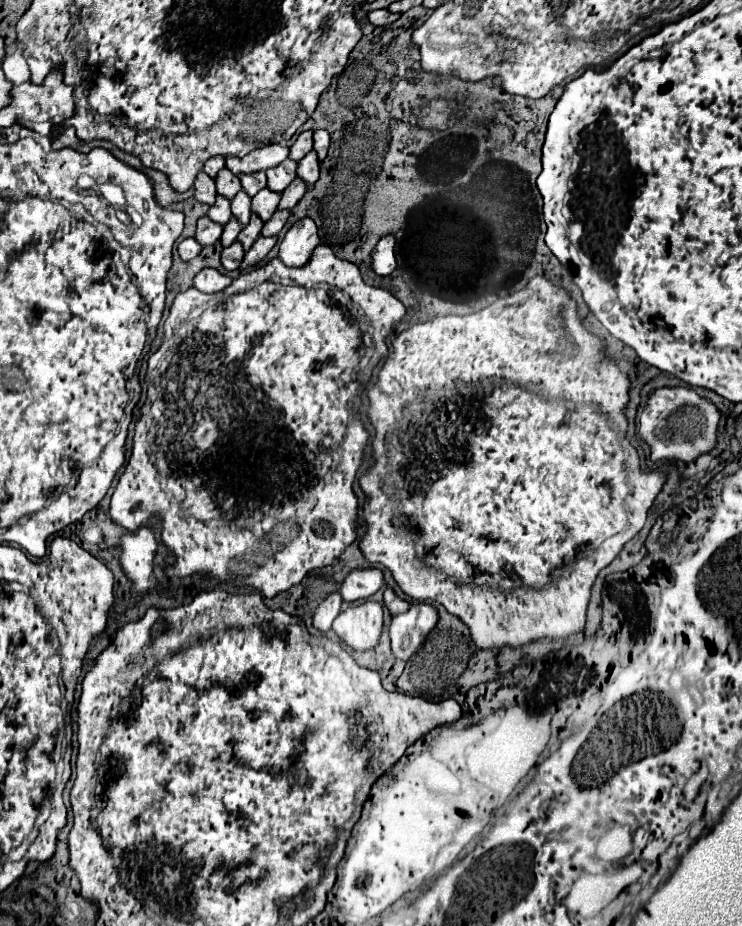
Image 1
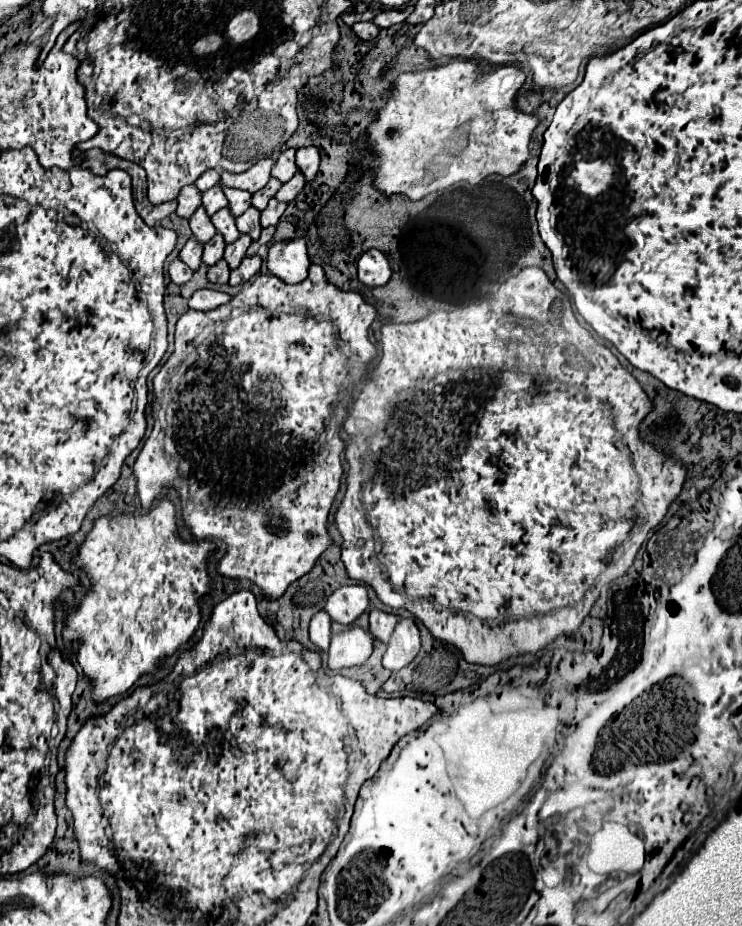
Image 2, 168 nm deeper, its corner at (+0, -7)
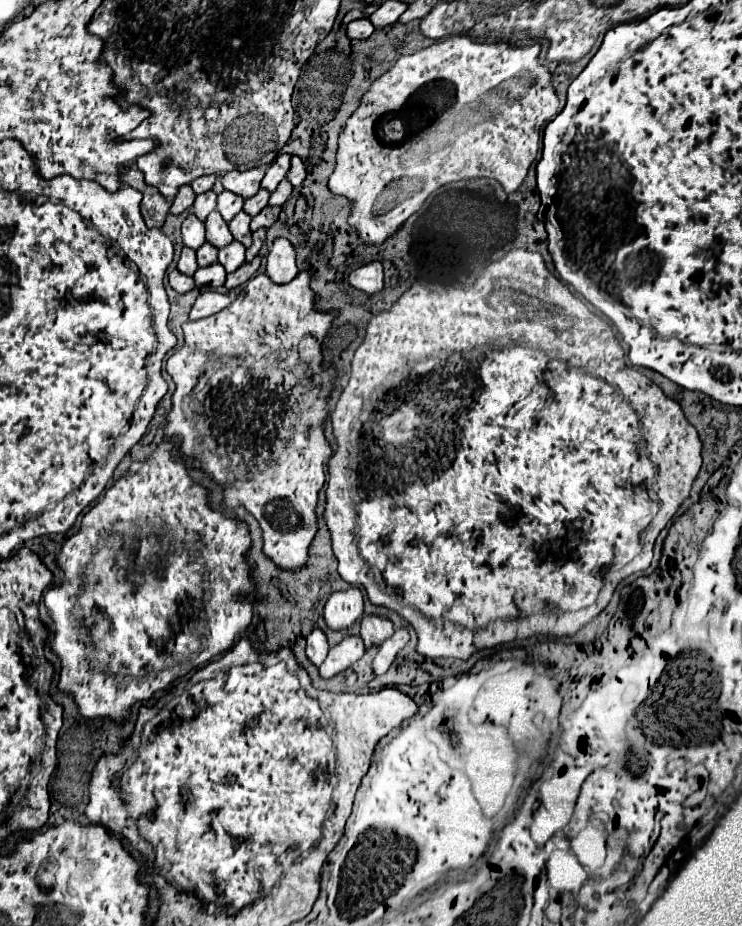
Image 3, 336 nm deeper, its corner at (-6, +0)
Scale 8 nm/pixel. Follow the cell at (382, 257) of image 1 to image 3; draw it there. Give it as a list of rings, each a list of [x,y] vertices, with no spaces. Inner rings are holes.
[[[368,262],[368,264],[352,270],[348,276],[348,286],[366,294],[366,296],[380,292],[384,286],[382,264],[380,262]]]

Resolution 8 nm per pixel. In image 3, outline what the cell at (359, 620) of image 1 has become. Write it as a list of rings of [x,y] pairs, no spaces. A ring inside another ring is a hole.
[[[346,636],[338,646],[330,648],[326,660],[320,664],[318,672],[322,678],[332,678],[340,672],[344,672],[346,668],[350,668],[356,660],[360,660],[364,656],[364,648],[362,648],[362,638],[360,636]]]

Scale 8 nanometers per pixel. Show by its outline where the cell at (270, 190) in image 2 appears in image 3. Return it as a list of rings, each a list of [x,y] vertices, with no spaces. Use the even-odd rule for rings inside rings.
[[[260,190],[258,194],[254,194],[252,198],[248,198],[246,202],[244,202],[244,212],[246,214],[250,214],[250,216],[256,216],[264,206],[266,206],[266,200],[270,198],[270,194],[266,192],[266,190]]]

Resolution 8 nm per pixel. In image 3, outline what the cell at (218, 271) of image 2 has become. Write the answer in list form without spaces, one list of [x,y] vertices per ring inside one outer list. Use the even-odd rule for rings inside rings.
[[[216,262],[216,264],[212,264],[212,266],[198,268],[196,274],[194,274],[192,278],[194,278],[194,284],[196,284],[198,288],[202,288],[202,286],[218,288],[218,286],[224,284],[224,280],[226,280],[226,272],[224,272],[224,268]]]

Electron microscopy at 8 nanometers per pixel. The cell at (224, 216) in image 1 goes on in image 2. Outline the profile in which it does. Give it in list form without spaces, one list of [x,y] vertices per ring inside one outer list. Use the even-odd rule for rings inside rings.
[[[200,207],[192,217],[190,217],[190,229],[194,233],[194,237],[200,243],[206,243],[210,237],[216,235],[216,227],[210,223],[210,215],[206,213],[204,207]]]

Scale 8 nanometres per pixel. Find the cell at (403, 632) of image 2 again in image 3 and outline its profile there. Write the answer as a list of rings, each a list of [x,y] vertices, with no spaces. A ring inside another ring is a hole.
[[[400,628],[400,630],[394,632],[392,638],[388,638],[384,644],[380,644],[380,650],[378,650],[378,654],[374,656],[374,662],[372,662],[372,672],[376,676],[384,674],[390,668],[390,664],[394,662],[398,650],[404,648],[404,644],[408,642],[408,638],[410,638],[408,636],[408,630],[406,628]]]

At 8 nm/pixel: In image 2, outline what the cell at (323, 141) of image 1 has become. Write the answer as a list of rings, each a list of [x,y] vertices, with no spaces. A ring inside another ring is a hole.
[[[308,145],[308,147],[300,147],[296,151],[296,165],[300,171],[304,171],[306,179],[312,181],[318,173],[318,167],[320,167],[320,151],[318,147],[314,145]]]

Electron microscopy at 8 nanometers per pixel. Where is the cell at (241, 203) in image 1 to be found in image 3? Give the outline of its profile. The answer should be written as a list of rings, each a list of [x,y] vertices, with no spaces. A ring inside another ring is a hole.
[[[210,212],[210,216],[204,222],[206,228],[206,242],[214,244],[214,248],[224,248],[228,246],[234,238],[230,236],[228,224],[222,220],[222,216],[218,216],[218,212]]]

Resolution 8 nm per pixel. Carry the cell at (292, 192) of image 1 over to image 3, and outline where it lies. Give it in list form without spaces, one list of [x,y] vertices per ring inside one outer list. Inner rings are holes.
[[[266,206],[258,216],[252,218],[252,222],[250,222],[250,230],[256,232],[258,228],[270,228],[270,226],[274,224],[274,220],[278,218],[278,214],[280,214],[280,208],[278,208],[278,206],[274,206],[274,208]]]

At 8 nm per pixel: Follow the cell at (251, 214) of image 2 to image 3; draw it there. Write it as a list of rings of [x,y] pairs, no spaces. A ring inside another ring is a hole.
[[[244,212],[236,214],[232,220],[230,220],[230,232],[234,236],[234,240],[238,240],[240,244],[244,244],[246,248],[250,246],[250,240],[252,240],[252,232],[250,232],[250,216],[246,216]]]

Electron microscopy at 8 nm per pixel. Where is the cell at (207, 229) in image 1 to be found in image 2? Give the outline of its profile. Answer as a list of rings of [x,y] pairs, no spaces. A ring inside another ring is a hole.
[[[192,237],[180,251],[180,259],[184,259],[184,263],[188,263],[196,271],[198,265],[202,263],[202,251],[204,251],[204,245]]]

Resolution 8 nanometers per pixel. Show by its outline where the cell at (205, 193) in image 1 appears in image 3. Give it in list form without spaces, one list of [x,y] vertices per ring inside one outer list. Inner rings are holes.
[[[180,186],[176,198],[170,204],[170,214],[180,214],[180,212],[188,210],[192,206],[194,198],[196,198],[196,194],[194,194],[194,190],[190,186]]]

